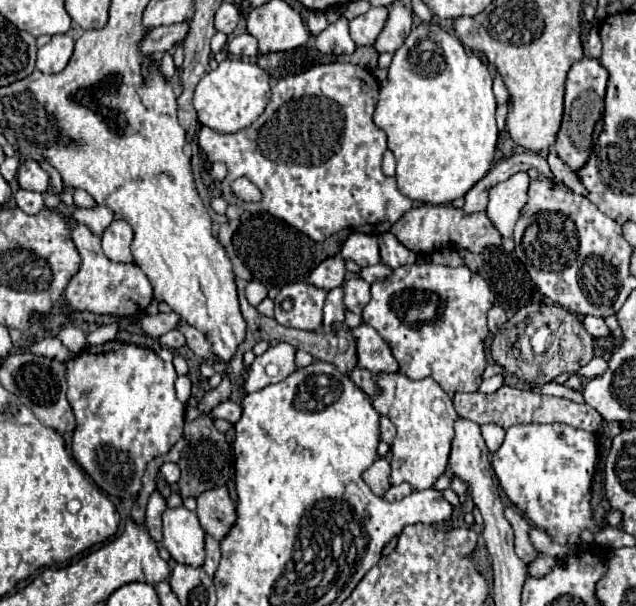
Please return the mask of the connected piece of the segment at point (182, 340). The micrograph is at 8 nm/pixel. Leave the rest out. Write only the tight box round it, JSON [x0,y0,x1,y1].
[160,329,186,351]

